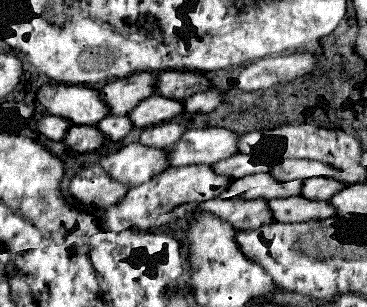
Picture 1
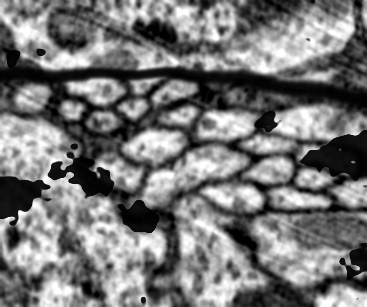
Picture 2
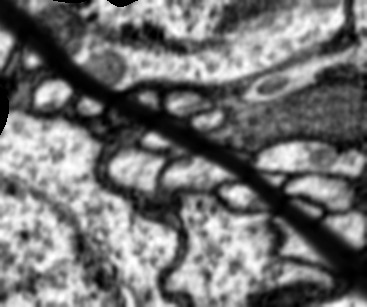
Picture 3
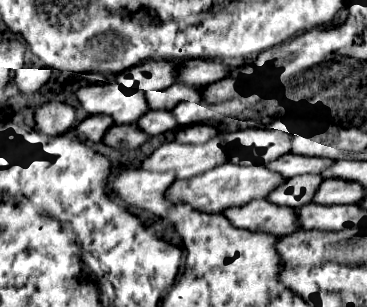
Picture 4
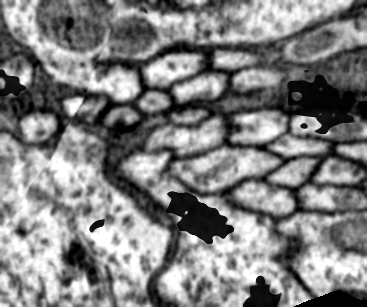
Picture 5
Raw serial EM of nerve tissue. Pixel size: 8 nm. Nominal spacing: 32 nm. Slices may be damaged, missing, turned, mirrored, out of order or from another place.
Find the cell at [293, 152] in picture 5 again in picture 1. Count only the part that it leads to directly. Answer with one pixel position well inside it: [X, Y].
[237, 166]

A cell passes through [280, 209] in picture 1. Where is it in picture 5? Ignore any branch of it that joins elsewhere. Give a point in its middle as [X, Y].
[316, 199]

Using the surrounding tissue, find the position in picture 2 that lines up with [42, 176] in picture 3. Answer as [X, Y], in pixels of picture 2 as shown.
[33, 168]

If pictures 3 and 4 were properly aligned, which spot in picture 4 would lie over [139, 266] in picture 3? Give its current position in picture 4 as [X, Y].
[137, 288]

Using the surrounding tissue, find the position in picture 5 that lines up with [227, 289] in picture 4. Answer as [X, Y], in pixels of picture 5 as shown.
[219, 271]

